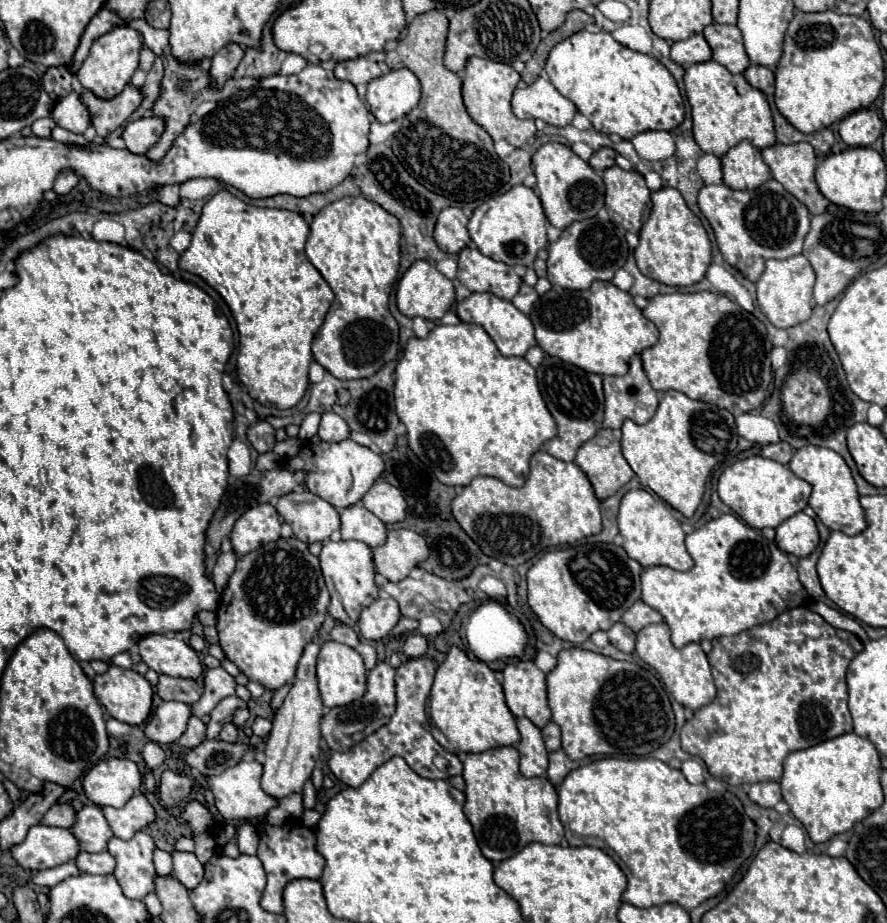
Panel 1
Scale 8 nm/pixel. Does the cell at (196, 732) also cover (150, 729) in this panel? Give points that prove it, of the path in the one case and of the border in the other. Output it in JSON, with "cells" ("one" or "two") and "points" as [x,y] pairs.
{"cells":"two","points":[[178,743],[179,738],[181,738],[183,732],[185,732],[185,730],[187,729],[189,718],[192,715]]}

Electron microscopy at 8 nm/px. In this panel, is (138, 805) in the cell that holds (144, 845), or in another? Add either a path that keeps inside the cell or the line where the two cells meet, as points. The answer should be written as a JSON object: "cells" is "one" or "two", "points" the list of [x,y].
{"cells":"two","points":[[114,837],[121,838],[121,840],[127,841],[131,840],[131,838],[137,832],[145,831]]}

